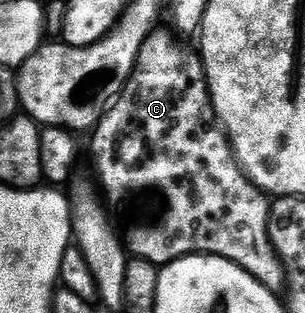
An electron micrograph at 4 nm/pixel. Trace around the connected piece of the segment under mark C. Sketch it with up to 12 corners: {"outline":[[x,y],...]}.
{"outline":[[144,40],[93,131],[129,253],[227,258],[274,294],[271,199],[202,55]]}

